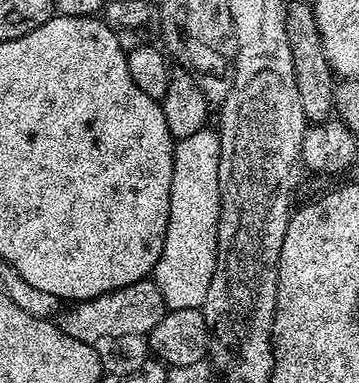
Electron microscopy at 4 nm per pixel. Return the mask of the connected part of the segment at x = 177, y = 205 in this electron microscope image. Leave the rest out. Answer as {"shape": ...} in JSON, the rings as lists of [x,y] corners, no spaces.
{"shape":[[[204,128],[176,141],[166,236],[161,256],[151,273],[169,310],[202,309],[209,288],[214,285],[216,248],[222,225],[219,158],[220,140],[214,129]]]}

